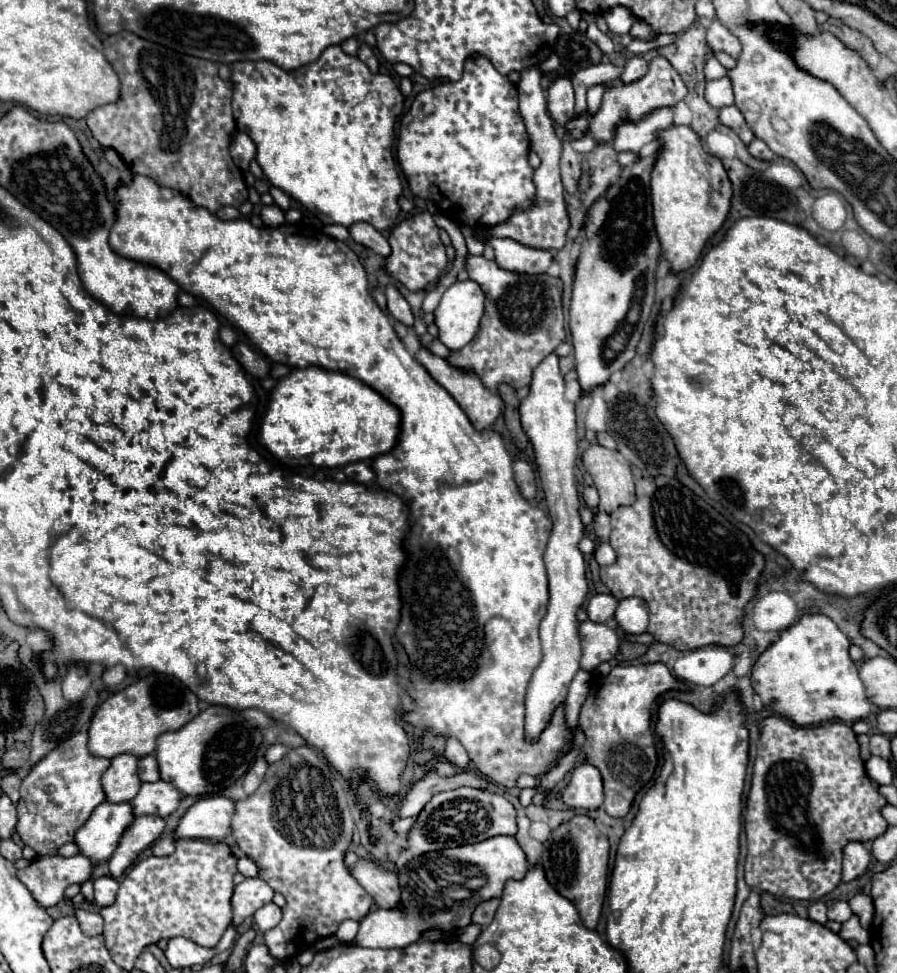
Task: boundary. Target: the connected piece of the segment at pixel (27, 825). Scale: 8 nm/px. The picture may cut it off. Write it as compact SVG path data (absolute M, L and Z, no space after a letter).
M79 731L57 745L43 761L39 761L21 783L21 799L17 803L17 833L25 845L37 855L57 855L57 851L73 841L75 831L87 821L91 811L105 801L101 777L111 765L109 759L97 757L87 749L89 735Z

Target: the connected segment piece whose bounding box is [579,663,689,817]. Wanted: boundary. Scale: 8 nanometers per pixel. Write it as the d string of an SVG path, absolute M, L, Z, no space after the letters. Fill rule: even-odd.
M663 663L617 665L607 677L595 677L591 681L591 691L581 707L579 725L587 735L583 745L587 763L595 765L603 775L603 809L611 817L625 817L635 795L653 779L659 757L655 749L655 733L651 729L651 707L659 695L673 689L687 691L689 687Z

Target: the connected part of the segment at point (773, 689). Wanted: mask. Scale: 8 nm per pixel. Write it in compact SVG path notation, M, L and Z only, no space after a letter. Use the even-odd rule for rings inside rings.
M805 613L795 625L781 631L779 641L775 641L759 655L759 659L753 665L753 689L761 695L765 707L801 727L819 725L825 721L853 723L865 719L871 711L871 703L865 695L865 687L859 679L857 667L849 657L849 645L851 643L845 637L845 633L827 615Z

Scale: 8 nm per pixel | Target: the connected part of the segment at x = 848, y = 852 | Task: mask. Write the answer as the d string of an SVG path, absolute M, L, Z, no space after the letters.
M849 841L843 847L843 881L853 881L859 877L867 869L869 859L871 853L859 841Z

